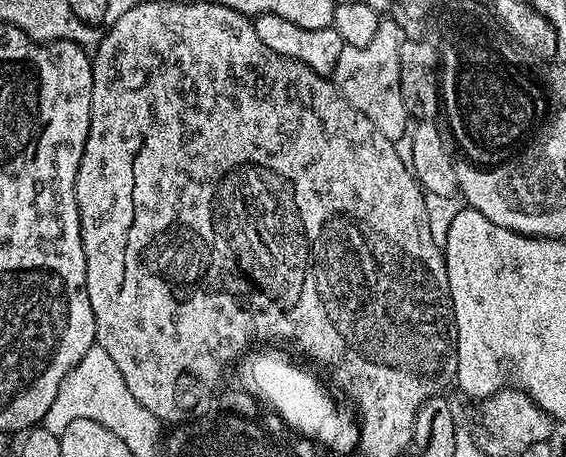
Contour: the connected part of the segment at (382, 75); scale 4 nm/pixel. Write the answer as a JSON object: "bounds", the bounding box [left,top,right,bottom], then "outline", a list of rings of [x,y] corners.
{"bounds":[332,16,408,139],"outline":[[[389,16],[383,17],[376,28],[376,36],[364,48],[343,46],[340,60],[336,60],[336,68],[332,81],[338,91],[356,108],[356,112],[364,112],[372,124],[383,136],[395,139],[408,132],[408,115],[404,108],[403,97],[400,96],[400,54],[398,49],[403,42],[401,28]]]}

